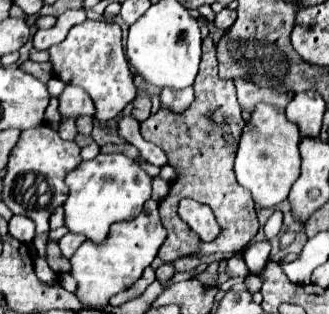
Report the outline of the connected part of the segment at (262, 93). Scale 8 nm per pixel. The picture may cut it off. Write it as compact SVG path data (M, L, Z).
M235 80L235 86L237 86L237 100L245 112L253 112L259 102L267 102L279 110L285 110L289 100L293 98L293 94L279 94L269 88L257 88L253 82L247 80Z

